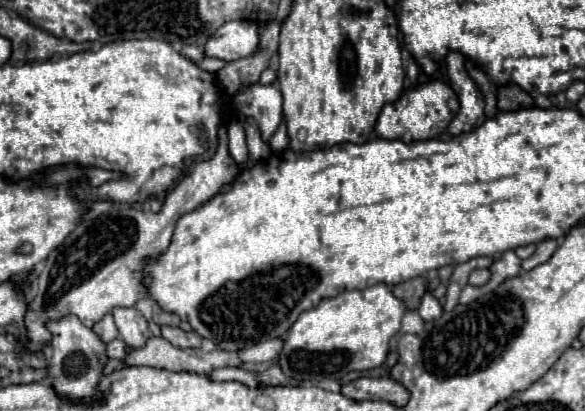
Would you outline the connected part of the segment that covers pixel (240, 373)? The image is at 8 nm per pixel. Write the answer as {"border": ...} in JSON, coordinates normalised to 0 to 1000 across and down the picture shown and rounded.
{"border":[[[373,895],[373,900],[362,900],[356,910],[359,925],[366,929],[379,929],[379,925],[407,925],[427,944],[438,944],[441,939],[441,915],[421,895]]]}

